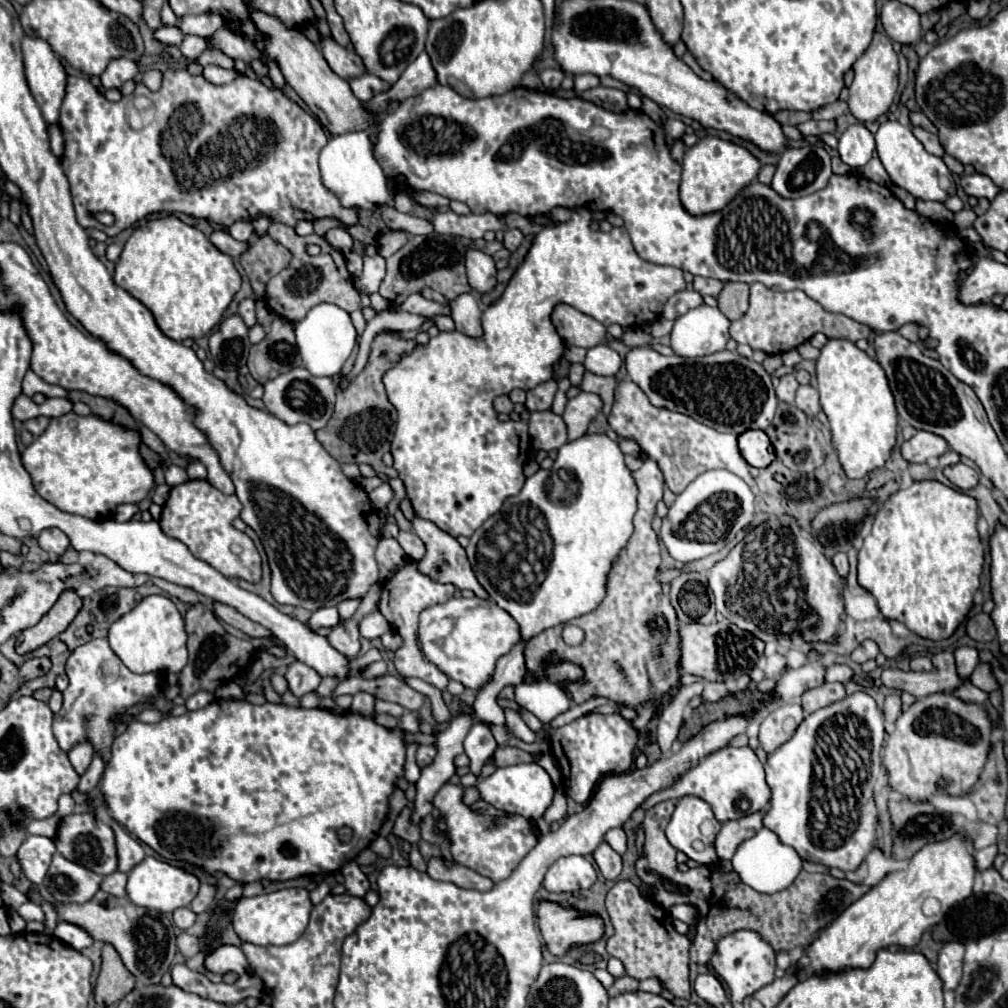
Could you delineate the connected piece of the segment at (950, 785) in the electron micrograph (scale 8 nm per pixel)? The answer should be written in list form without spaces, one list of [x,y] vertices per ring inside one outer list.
[[[951,693],[927,695],[899,715],[895,731],[885,741],[881,759],[889,787],[911,803],[925,803],[933,795],[965,795],[983,771],[989,739],[991,721],[981,705],[965,703]]]

